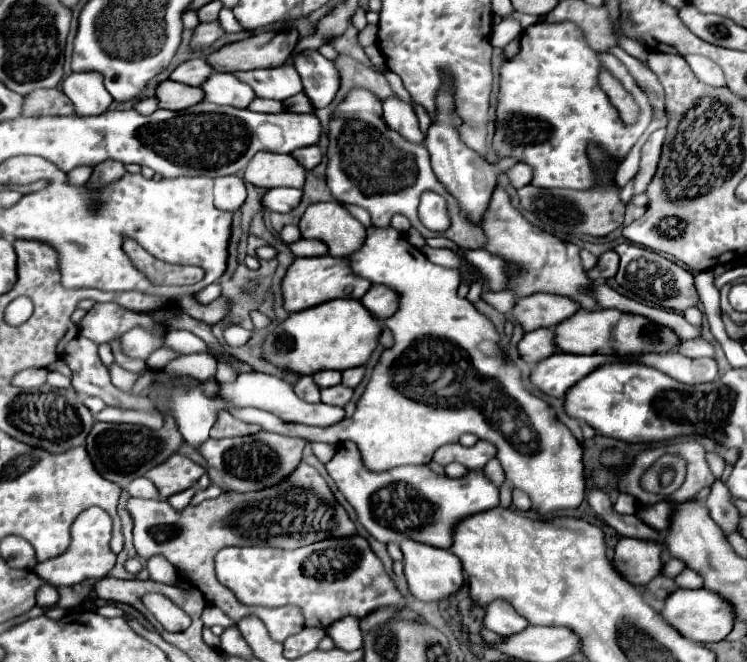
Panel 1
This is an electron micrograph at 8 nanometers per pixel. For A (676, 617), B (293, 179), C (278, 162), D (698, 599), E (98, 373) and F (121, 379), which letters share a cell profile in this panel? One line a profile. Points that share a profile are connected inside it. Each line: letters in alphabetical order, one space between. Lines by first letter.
A D
B C
E
F

